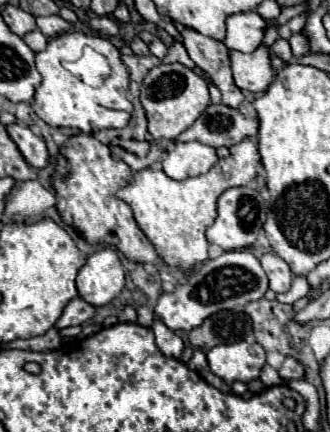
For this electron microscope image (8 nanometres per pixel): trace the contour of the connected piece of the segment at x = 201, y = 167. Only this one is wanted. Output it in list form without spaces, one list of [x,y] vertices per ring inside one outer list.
[[[175,142],[175,148],[161,162],[163,172],[173,180],[187,180],[205,174],[217,162],[215,148],[201,142]]]

